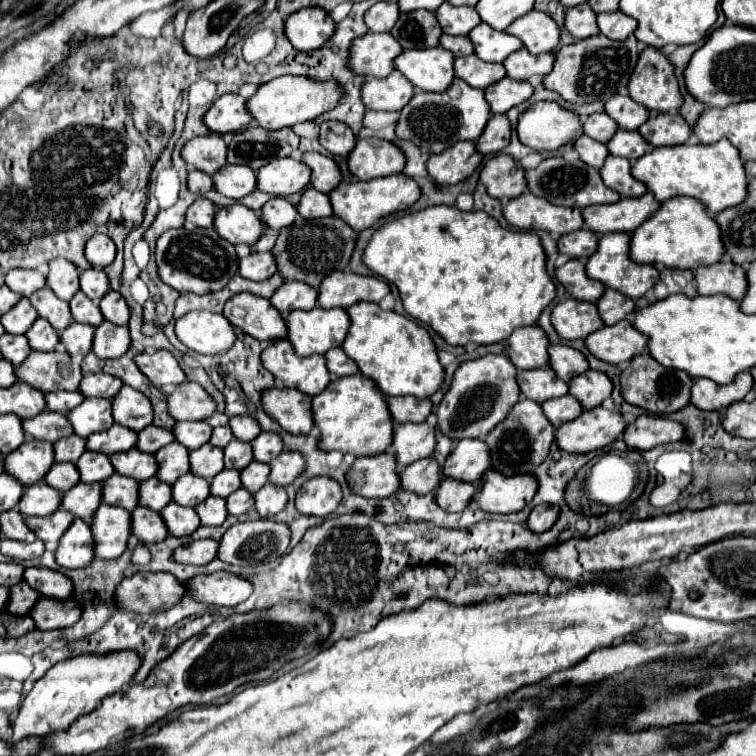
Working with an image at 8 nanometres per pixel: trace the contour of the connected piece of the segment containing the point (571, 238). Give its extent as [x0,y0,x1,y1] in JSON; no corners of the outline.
[559,228,599,260]

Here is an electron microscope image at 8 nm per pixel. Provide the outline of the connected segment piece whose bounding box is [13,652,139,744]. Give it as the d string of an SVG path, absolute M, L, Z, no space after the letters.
M113 652L105 656L85 654L57 662L25 696L13 722L13 744L23 738L45 738L49 732L65 732L83 714L93 712L99 702L119 690L137 672L139 658L135 652Z

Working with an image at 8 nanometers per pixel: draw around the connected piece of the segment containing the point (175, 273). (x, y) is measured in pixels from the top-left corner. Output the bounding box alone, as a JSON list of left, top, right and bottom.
[155,228,239,294]

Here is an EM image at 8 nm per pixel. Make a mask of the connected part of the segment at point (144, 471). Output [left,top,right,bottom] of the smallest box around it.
[109,450,157,482]

